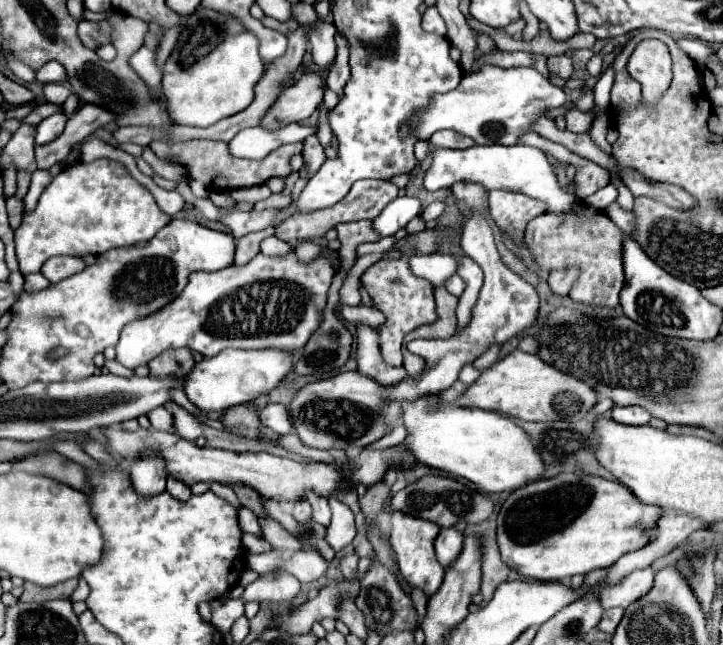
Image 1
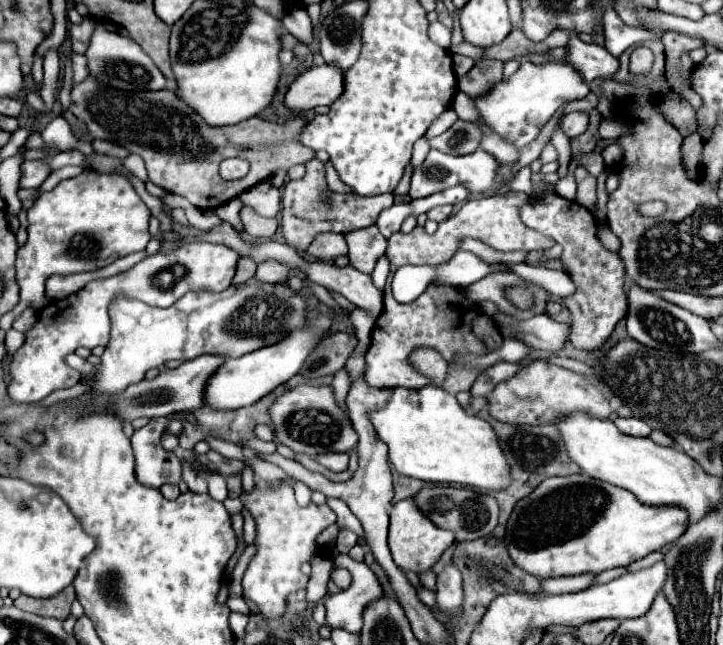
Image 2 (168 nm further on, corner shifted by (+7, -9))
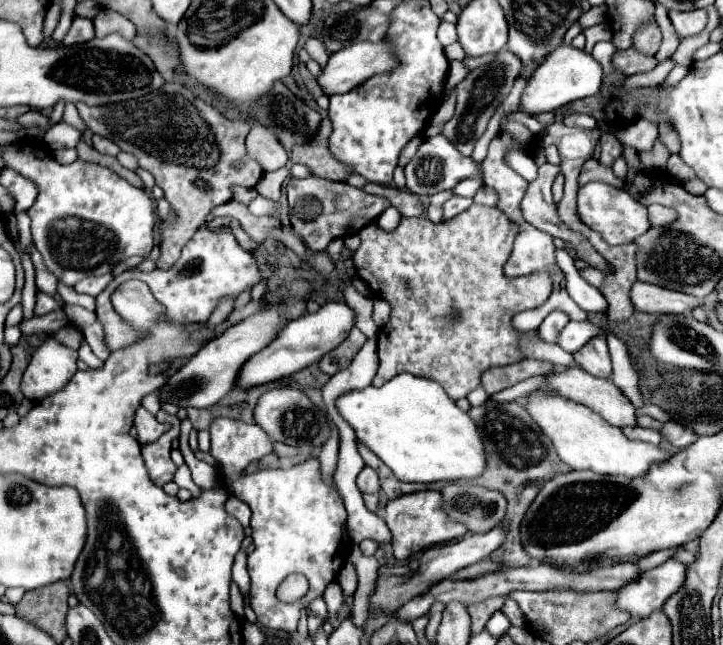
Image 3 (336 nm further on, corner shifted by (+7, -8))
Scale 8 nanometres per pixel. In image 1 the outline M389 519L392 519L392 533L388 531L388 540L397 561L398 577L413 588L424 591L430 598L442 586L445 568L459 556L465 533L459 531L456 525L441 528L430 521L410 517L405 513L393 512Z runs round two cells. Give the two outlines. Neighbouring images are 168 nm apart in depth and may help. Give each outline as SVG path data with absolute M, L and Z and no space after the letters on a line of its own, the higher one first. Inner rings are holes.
M399 512L390 514L389 519L392 519L392 533L388 531L388 540L397 561L398 577L413 588L424 591L424 594L430 598L442 586L445 575L445 567L437 561L435 555L435 539L441 527L430 521Z
M456 525L441 528L435 539L435 555L443 567L448 568L462 550L465 533Z

